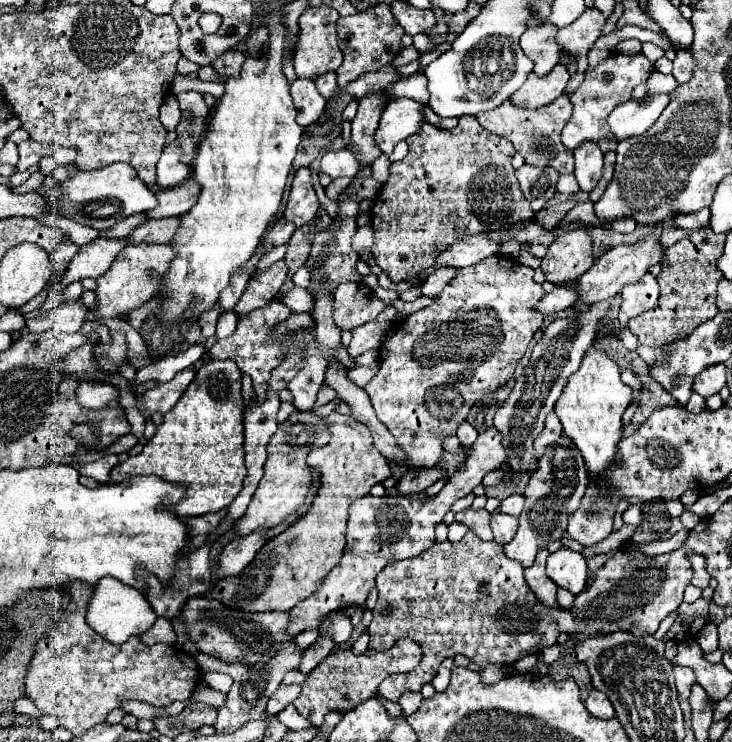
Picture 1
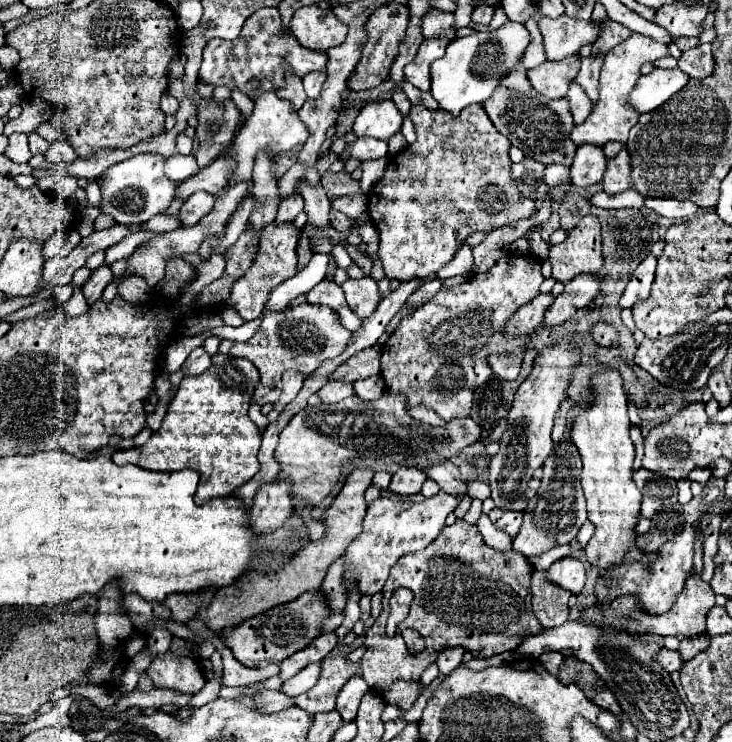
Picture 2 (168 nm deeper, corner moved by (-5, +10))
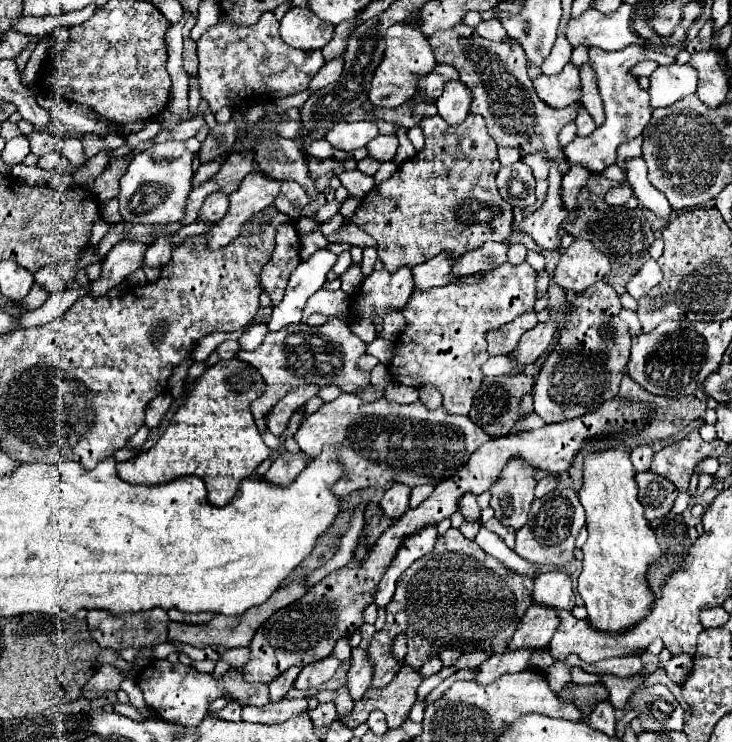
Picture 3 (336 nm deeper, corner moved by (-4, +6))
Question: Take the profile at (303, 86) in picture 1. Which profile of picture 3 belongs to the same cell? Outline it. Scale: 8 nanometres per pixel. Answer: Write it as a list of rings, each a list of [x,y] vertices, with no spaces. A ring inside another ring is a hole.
[[[343,59],[325,63],[323,69],[311,79],[309,91],[315,93],[315,91],[319,91],[319,89],[323,89],[323,87],[327,87],[327,85],[331,85],[331,83],[335,83],[335,81],[341,77],[341,73],[343,73]]]

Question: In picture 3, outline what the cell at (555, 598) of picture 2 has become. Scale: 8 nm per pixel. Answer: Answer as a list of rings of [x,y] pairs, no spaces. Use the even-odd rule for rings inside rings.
[[[531,603],[507,649],[521,649],[527,645],[531,645],[531,649],[543,649],[559,629],[559,623],[561,619],[557,615],[557,609]]]

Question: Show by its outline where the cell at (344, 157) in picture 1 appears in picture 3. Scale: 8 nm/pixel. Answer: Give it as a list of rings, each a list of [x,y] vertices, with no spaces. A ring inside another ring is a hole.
[[[379,135],[375,141],[367,145],[369,157],[375,161],[391,161],[395,157],[395,151],[399,147],[399,141],[395,135]]]

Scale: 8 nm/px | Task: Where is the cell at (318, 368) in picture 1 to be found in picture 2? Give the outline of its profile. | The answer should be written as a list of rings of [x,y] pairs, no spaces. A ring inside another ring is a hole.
[[[302,303],[280,313],[266,313],[258,333],[250,341],[246,343],[222,341],[218,351],[224,355],[246,357],[248,361],[254,363],[254,367],[260,371],[260,385],[256,387],[252,401],[258,405],[264,405],[264,403],[274,403],[278,399],[280,377],[286,369],[312,373],[326,359],[334,359],[340,353],[344,353],[350,339],[352,339],[352,333],[340,325],[340,321],[336,319],[330,307]]]

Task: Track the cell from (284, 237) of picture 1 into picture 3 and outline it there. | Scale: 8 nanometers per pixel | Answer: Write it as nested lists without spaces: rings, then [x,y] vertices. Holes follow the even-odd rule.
[[[285,181],[285,183],[281,183],[281,191],[279,191],[279,195],[275,197],[273,205],[275,205],[281,213],[285,213],[285,215],[291,217],[293,221],[297,221],[297,219],[301,217],[303,207],[305,207],[309,201],[311,201],[311,199],[307,199],[307,193],[305,193],[305,189],[303,189],[299,183],[295,183],[295,181]]]

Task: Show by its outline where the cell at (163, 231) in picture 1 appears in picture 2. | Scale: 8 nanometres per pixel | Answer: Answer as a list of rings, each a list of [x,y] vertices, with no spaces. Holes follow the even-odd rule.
[[[194,193],[190,199],[186,199],[186,203],[180,209],[180,219],[184,227],[196,225],[204,215],[208,215],[214,207],[214,195],[210,193]]]

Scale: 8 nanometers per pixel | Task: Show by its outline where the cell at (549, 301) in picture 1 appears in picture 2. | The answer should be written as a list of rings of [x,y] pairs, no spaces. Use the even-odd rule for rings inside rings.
[[[548,293],[548,295],[538,295],[528,305],[522,305],[512,315],[512,321],[508,321],[508,329],[504,329],[504,335],[526,337],[526,335],[534,333],[540,327],[540,321],[542,321],[544,313],[548,311],[548,307],[552,305],[552,301],[554,301],[554,297]]]

